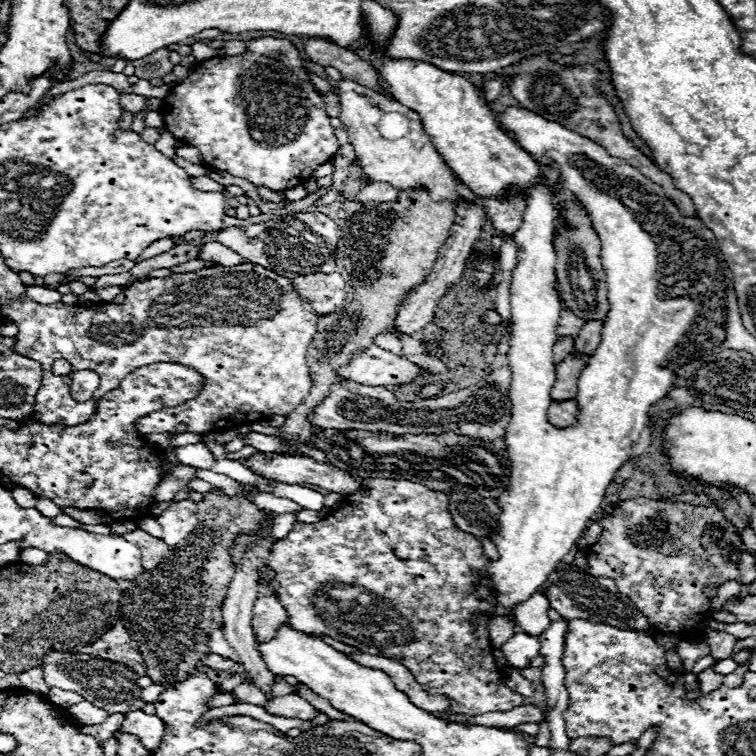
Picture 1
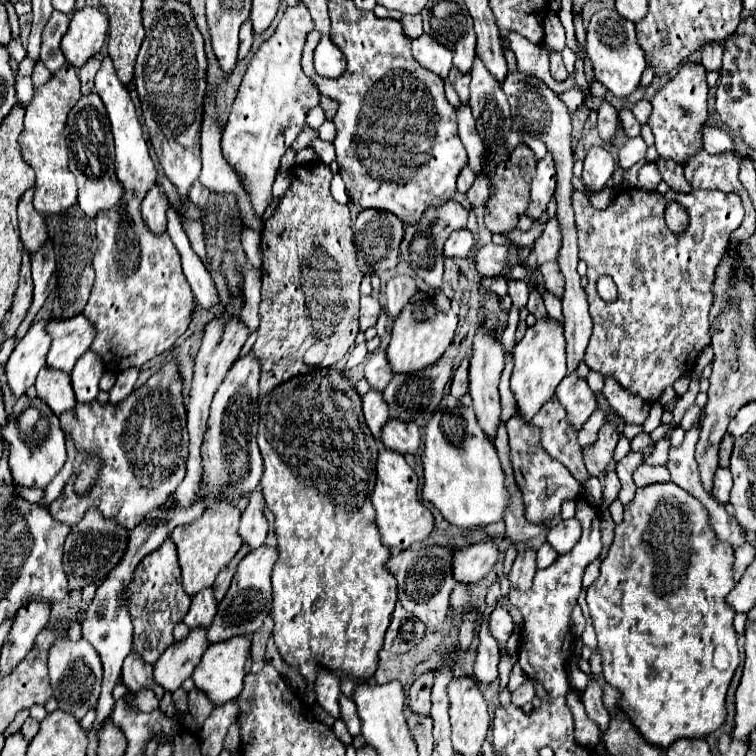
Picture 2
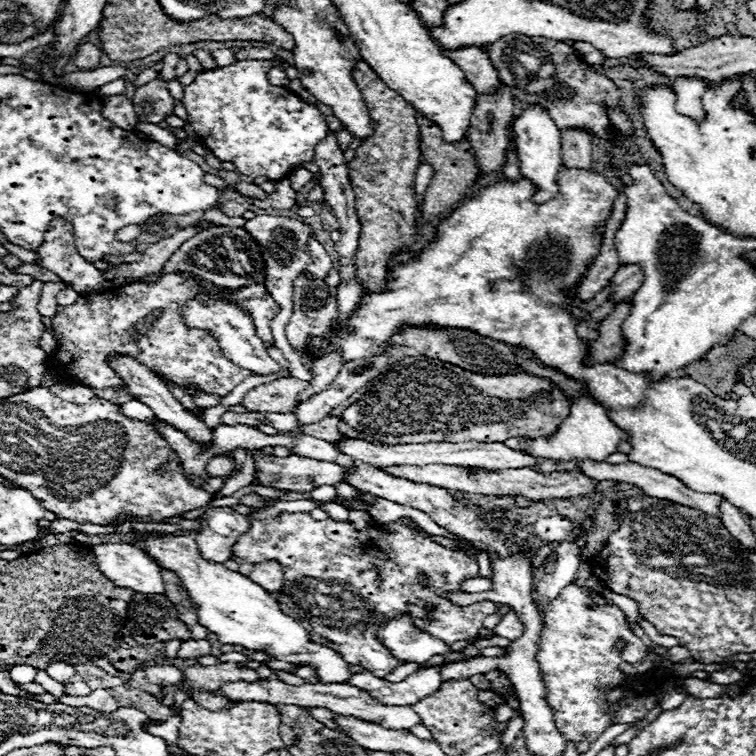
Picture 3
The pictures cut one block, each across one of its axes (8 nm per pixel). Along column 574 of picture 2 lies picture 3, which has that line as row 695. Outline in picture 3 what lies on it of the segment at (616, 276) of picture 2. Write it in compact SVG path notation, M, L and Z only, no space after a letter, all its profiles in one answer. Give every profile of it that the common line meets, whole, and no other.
M220 662L216 666L190 666L184 670L184 686L190 688L190 696L208 706L208 710L222 710L232 698L214 696L214 690L220 690L228 682L258 682L260 676L254 668L238 668L234 662Z

